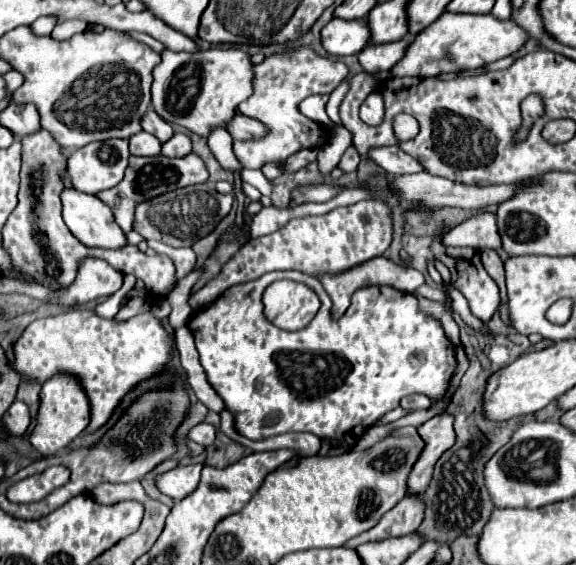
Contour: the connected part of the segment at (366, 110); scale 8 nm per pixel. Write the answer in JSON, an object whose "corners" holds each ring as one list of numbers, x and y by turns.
{"corners":[[372,93,360,107,360,119,368,125,380,125,384,119,384,101,378,93]]}

